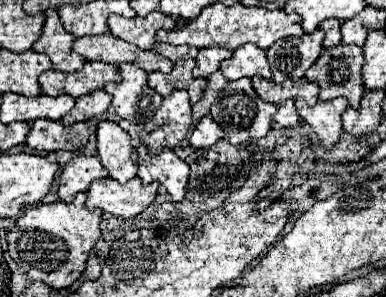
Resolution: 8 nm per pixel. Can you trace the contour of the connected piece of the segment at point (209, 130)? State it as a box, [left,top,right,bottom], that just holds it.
[190,115,224,149]

